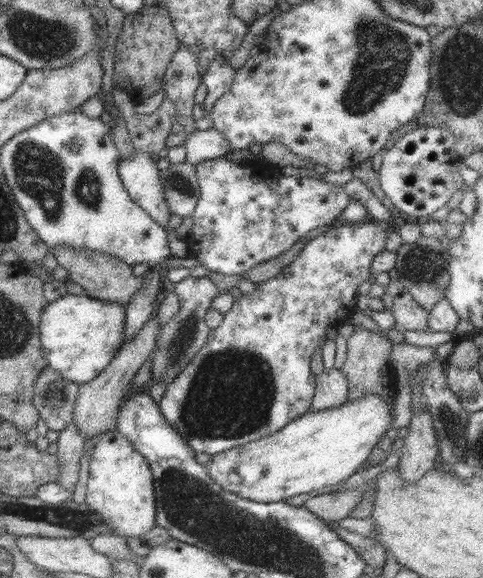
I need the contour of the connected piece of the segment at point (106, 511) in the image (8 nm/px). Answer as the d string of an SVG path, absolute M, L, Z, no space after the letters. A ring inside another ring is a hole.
M115 429L100 435L99 441L92 447L90 462L88 464L88 480L86 481L86 494L84 502L98 514L98 517L112 529L112 533L119 537L141 537L155 523L155 492L153 491L153 478L148 461L133 449L133 446Z

